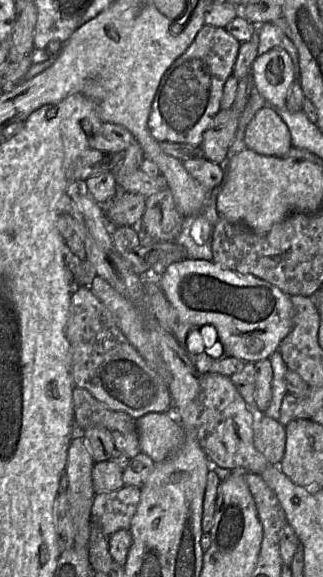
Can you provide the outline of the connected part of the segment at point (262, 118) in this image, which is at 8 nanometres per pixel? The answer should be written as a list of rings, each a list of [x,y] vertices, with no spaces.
[[[269,105],[259,110],[248,123],[244,142],[246,149],[263,156],[284,157],[292,147],[287,125]]]

